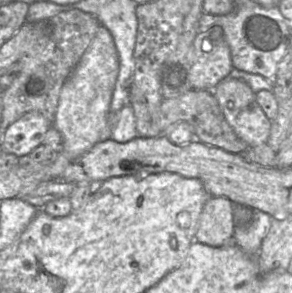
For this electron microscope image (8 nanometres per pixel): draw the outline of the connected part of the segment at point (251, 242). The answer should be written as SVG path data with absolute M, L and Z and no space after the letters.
M253 209L253 217L246 225L237 225L234 229L233 243L247 255L256 257L262 240L268 233L272 221L269 214Z

